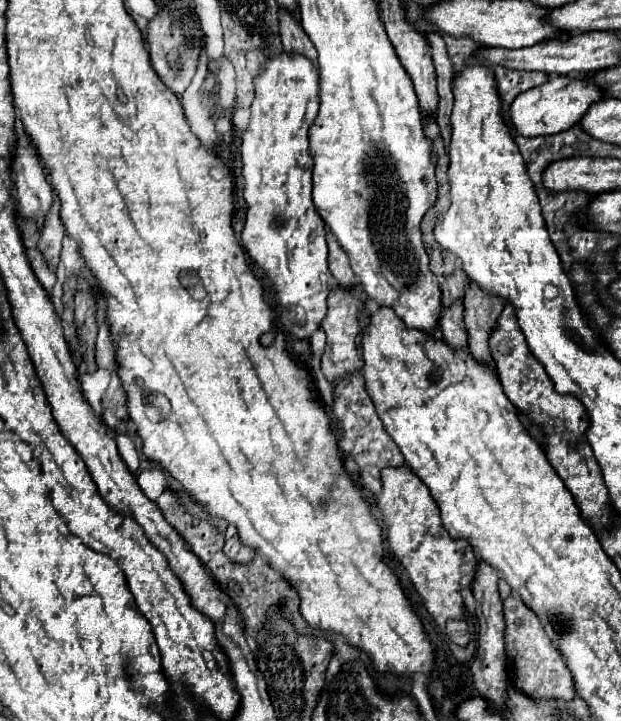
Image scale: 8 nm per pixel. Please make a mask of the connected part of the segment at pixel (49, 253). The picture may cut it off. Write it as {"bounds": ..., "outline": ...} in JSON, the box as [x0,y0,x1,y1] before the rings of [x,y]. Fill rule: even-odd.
{"bounds":[37,198,65,272],"outline":[[[57,198],[53,200],[53,210],[49,210],[49,222],[45,224],[45,230],[39,236],[37,250],[43,254],[47,266],[57,272],[59,264],[59,252],[61,252],[61,240],[65,232],[61,230],[61,222],[57,222]]]}

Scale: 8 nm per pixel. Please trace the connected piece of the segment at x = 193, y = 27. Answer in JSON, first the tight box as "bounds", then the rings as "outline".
{"bounds":[147,6,203,94],"outline":[[[163,6],[159,8],[157,16],[147,24],[147,46],[151,54],[151,64],[157,76],[161,76],[163,84],[175,94],[183,94],[185,88],[191,84],[191,78],[195,76],[197,58],[201,52],[201,38],[203,34],[193,12],[187,12],[183,14],[183,18],[177,18],[169,12],[167,6]]]}

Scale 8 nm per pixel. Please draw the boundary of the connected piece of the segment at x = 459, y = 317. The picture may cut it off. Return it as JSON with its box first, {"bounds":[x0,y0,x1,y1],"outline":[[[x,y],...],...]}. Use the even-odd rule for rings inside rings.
{"bounds":[439,306,467,350],"outline":[[[451,306],[449,310],[443,310],[441,314],[441,322],[439,328],[443,332],[443,340],[445,344],[449,342],[451,348],[461,348],[467,350],[467,330],[463,324],[463,308],[461,306]]]}

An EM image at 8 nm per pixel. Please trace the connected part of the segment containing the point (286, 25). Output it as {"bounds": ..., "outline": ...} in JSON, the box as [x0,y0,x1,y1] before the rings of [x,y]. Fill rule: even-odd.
{"bounds":[281,10,317,66],"outline":[[[281,10],[281,38],[283,38],[283,48],[287,54],[301,54],[309,58],[313,66],[317,66],[315,46],[311,44],[303,28],[295,22],[295,18],[291,18],[291,14],[285,14],[285,10]]]}

